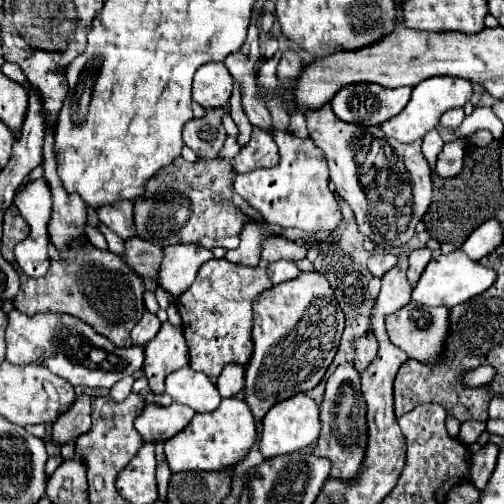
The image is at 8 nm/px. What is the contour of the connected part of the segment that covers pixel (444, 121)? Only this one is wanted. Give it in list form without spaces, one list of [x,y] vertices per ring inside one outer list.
[[[454,108],[446,111],[440,118],[440,125],[442,127],[458,127],[464,119],[464,111],[462,108]]]

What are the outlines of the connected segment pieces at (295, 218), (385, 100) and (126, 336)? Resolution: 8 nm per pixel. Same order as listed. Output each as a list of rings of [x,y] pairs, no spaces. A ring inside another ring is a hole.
[[[274,129],[274,139],[280,143],[280,165],[236,175],[234,191],[246,199],[266,223],[280,227],[298,227],[302,231],[332,231],[342,221],[342,213],[334,193],[328,189],[328,163],[322,149],[310,137],[300,139],[288,131]]]
[[[354,83],[342,87],[330,103],[340,119],[362,125],[380,125],[406,107],[410,93],[410,87],[390,89],[376,83]]]
[[[82,241],[82,245],[60,253],[50,243],[50,269],[40,279],[30,279],[28,275],[20,275],[22,289],[14,297],[14,307],[22,313],[38,313],[38,311],[58,311],[80,317],[90,323],[94,331],[108,337],[118,347],[130,347],[130,331],[138,323],[144,311],[144,281],[138,279],[136,271],[128,267],[118,255],[110,251],[100,251],[90,243]]]

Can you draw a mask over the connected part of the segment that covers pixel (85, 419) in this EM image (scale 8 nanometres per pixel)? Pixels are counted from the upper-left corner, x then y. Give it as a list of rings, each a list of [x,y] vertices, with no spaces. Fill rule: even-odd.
[[[78,395],[74,405],[56,419],[50,441],[56,447],[62,447],[68,441],[84,435],[86,431],[90,431],[90,397]]]

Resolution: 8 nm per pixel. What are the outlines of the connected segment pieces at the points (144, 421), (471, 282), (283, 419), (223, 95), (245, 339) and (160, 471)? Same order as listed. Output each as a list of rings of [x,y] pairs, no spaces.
[[[172,403],[168,407],[146,405],[142,415],[138,415],[136,419],[136,429],[146,443],[160,439],[166,441],[178,431],[182,431],[192,417],[194,417],[194,409],[180,403]]]
[[[456,249],[452,253],[440,255],[438,259],[432,259],[426,265],[424,273],[420,275],[418,283],[412,289],[412,299],[426,307],[444,305],[450,309],[450,307],[460,305],[460,303],[472,299],[474,295],[480,295],[482,291],[486,291],[494,283],[494,279],[496,279],[496,271],[486,269],[476,261],[470,261],[462,249]]]
[[[298,393],[290,399],[284,399],[282,403],[276,403],[266,417],[262,419],[262,433],[260,433],[260,453],[268,457],[276,455],[286,455],[298,449],[304,449],[312,445],[320,435],[320,419],[318,419],[318,405],[314,403],[312,397],[306,393]]]
[[[206,63],[194,75],[192,99],[204,109],[224,107],[232,95],[234,81],[224,63]]]
[[[210,259],[204,263],[194,283],[176,299],[176,307],[182,317],[182,329],[190,351],[190,367],[208,375],[216,383],[224,365],[242,363],[248,365],[252,355],[252,301],[272,283],[266,269],[234,265],[226,259]]]
[[[160,463],[156,467],[156,479],[158,479],[158,493],[160,493],[160,499],[164,501],[166,499],[166,487],[168,487],[168,481],[170,481],[170,467],[168,463]]]

